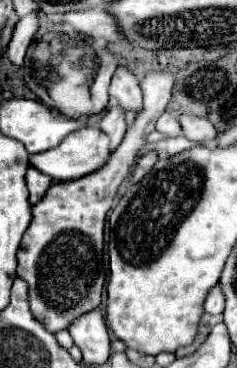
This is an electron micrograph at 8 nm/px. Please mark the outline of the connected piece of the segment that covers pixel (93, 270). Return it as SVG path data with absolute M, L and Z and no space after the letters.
M153 69L141 79L143 91L143 111L135 123L127 129L123 143L111 153L107 163L75 181L53 183L49 193L33 207L33 221L21 239L17 253L17 277L29 285L29 305L31 313L49 333L59 333L67 329L77 317L97 309L101 305L101 291L105 283L103 267L103 227L107 211L113 207L115 193L123 179L129 175L135 155L143 145L145 135L155 129L155 121L163 115L171 91L175 85L175 75L171 71Z

